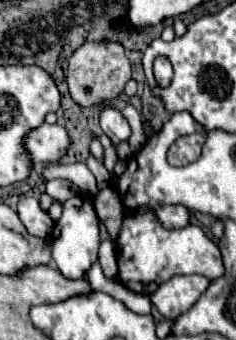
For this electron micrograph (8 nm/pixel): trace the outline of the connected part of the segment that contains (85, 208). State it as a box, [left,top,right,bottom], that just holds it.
[51,197,99,279]

